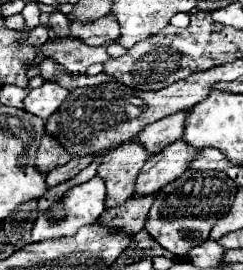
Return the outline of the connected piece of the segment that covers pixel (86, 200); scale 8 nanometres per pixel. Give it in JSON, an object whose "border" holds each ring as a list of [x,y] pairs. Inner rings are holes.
{"border":[[[97,175],[91,181],[69,189],[63,195],[63,217],[59,217],[57,223],[51,223],[49,211],[43,211],[35,221],[31,239],[45,241],[45,239],[67,237],[77,233],[79,227],[93,225],[103,213],[103,197],[105,197],[105,185],[103,179],[99,179]]]}

